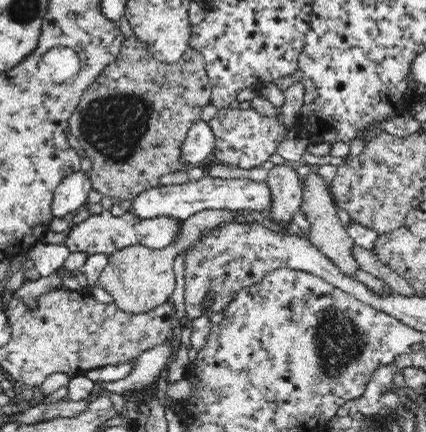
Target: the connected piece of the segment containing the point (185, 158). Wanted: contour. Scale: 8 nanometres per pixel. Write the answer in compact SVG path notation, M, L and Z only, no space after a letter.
M198 120L187 133L187 139L181 150L180 162L195 167L213 153L215 136L209 124Z

